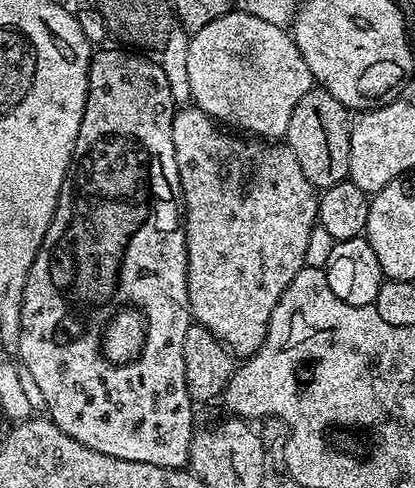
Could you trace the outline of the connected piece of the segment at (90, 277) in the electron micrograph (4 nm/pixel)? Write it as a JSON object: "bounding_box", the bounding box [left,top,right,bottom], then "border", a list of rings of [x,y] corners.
{"bounding_box":[19,46,194,468],"border":[[[104,46],[93,55],[88,67],[88,93],[86,94],[86,106],[82,114],[82,126],[78,126],[78,138],[74,142],[74,154],[68,167],[68,173],[64,179],[64,185],[60,191],[60,197],[54,210],[52,225],[46,230],[46,238],[34,258],[34,262],[28,271],[26,286],[22,294],[22,306],[20,307],[20,351],[19,363],[30,370],[31,377],[42,390],[45,398],[47,415],[62,430],[62,434],[70,434],[74,442],[82,442],[82,446],[90,446],[90,450],[98,450],[98,454],[110,454],[110,458],[126,458],[130,462],[150,462],[154,466],[163,468],[184,468],[188,463],[188,451],[194,425],[192,425],[192,407],[194,401],[186,386],[186,362],[182,362],[182,345],[186,339],[186,330],[190,323],[190,313],[188,311],[188,255],[186,254],[186,242],[184,241],[184,230],[182,227],[182,197],[180,195],[180,179],[178,178],[178,164],[174,162],[174,138],[172,137],[172,118],[174,115],[174,103],[172,100],[170,85],[166,82],[166,75],[163,74],[161,65],[154,59],[147,60],[147,55],[136,50],[125,50],[120,46],[108,48]]]}

